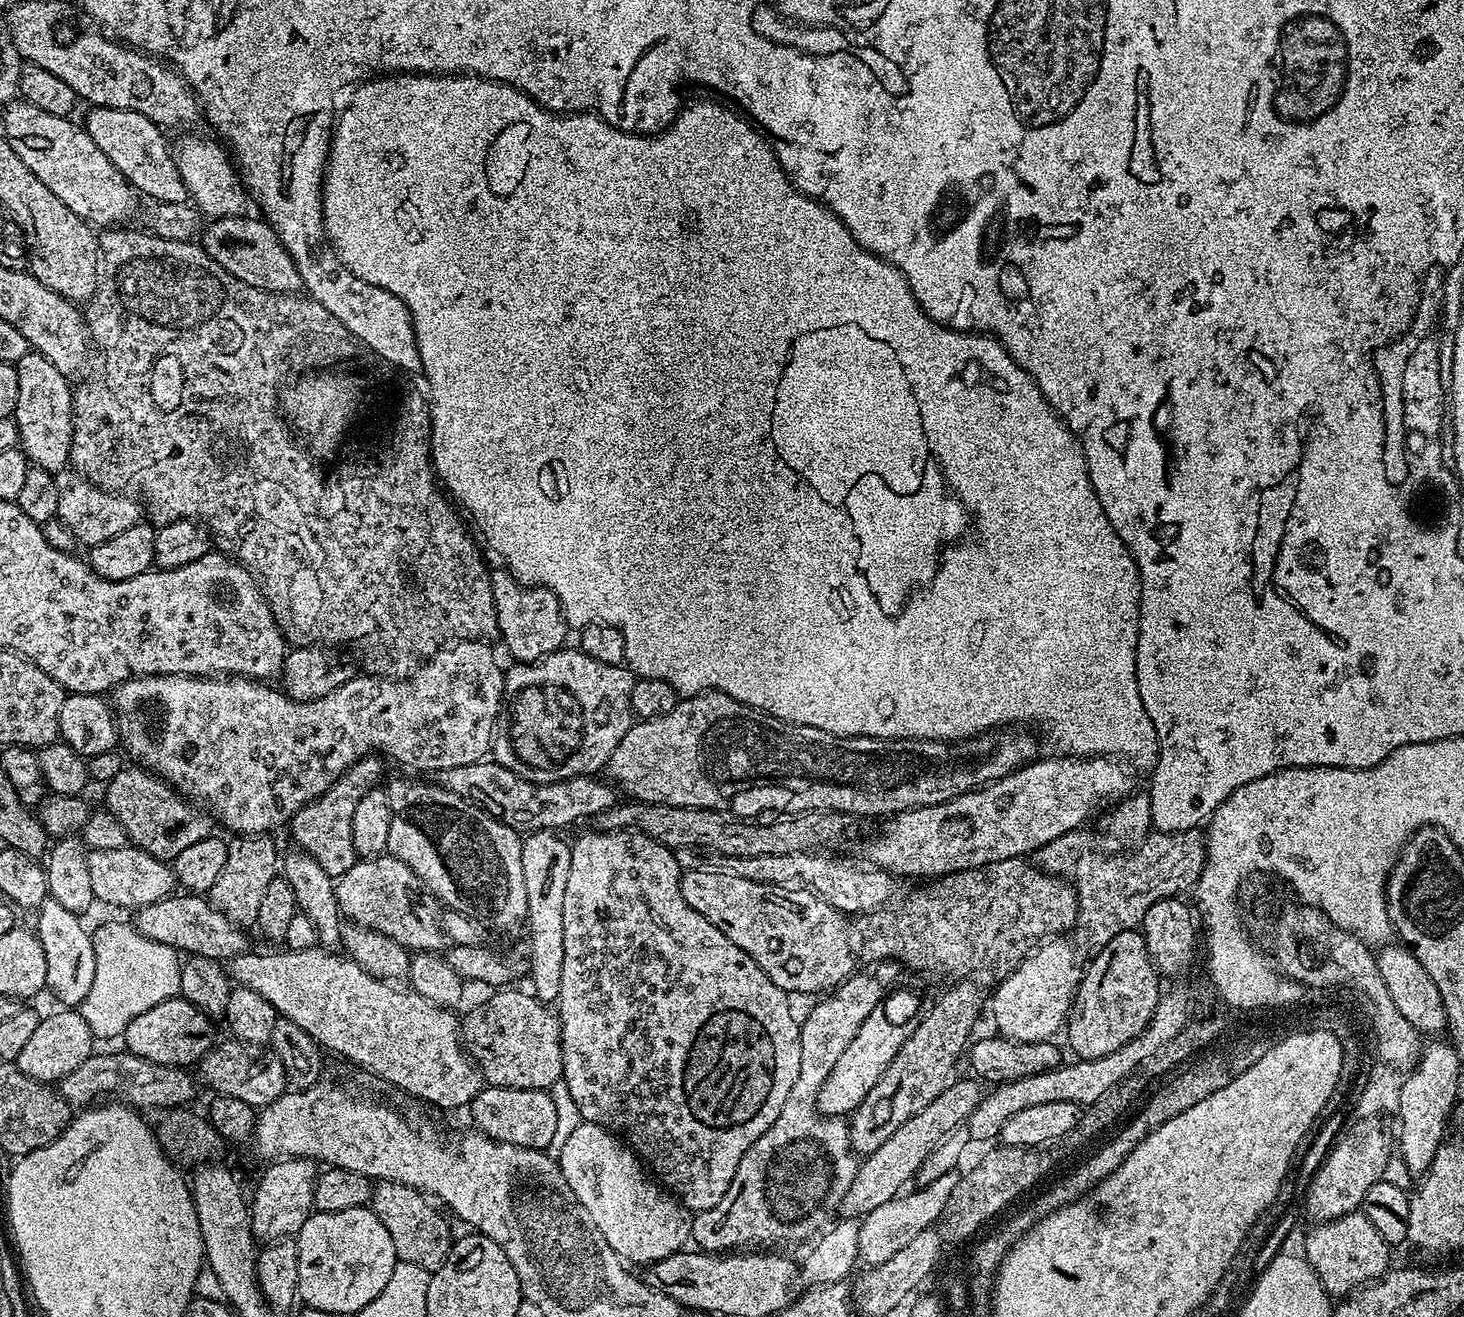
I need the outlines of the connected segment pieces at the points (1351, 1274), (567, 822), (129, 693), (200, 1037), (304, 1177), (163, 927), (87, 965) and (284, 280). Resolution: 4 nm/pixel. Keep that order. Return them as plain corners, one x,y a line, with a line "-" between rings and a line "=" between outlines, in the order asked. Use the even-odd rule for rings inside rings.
1360,1210
1340,1216
1336,1220
1317,1223
1304,1240
1303,1255
1309,1266
1318,1274
1318,1282
1327,1290
1329,1297
1343,1298
1383,1277
1389,1271
1388,1252
1390,1245
1374,1228
1374,1223
=
593,774
554,782
556,788
552,787
552,816
548,816
548,804
544,804
544,784
531,784
529,780
520,776
520,825
516,827
516,831
527,834
545,830
564,830
560,828
568,828
587,816
588,819
594,818
602,810
610,810
618,802
617,789
607,779
604,781
599,780
600,778
599,775
=
462,640
456,643
453,643
451,646
445,646
440,649
440,651
436,652
432,656
428,657
427,660
424,661
423,664
420,665
419,668
416,669
415,672
412,673
411,676
403,679
403,680
390,680
386,676
374,676
371,674
357,674
352,677
351,680
348,680
342,686
338,686
338,690
330,690
330,694
326,694
322,698
318,698
317,700
311,700
310,702
302,702
301,700
292,700
289,696
284,695
283,691
277,690
276,692
269,686
267,683
258,681
258,680
250,680
246,676
226,676
223,674
209,674
207,676
134,676
130,680
125,680
124,683
116,685
114,691
110,696
110,703
112,705
112,711
116,713
116,731
118,733
119,743
124,744
123,751
126,753
128,751
129,761
135,762
139,767
146,768
148,771
153,772
154,775
159,776
161,780
165,780
168,784
172,785
173,788
176,789
177,792
183,794
185,797
192,798
192,795
196,795
197,801
203,802
206,805
207,811
211,813
213,817
217,821
220,820
225,824
226,827
229,828
229,833
239,834
242,836
249,836
250,834
268,834
273,830
271,828
280,828
289,823
291,821
292,815
298,810
302,810
302,806
306,806
312,800
317,800
320,795
324,793
324,791
329,788
330,785
334,783
334,781
341,776
341,774
349,768
350,765
356,764
360,761
363,756
370,756
373,754
379,754
381,757
387,758
389,756
392,760
397,760
400,764
405,764
408,768
417,768
420,772
429,772
429,774
435,774
442,770
447,770
451,767
456,766
470,766
472,763
478,763
483,761
485,757
489,755
490,749
492,747
492,737
494,735
494,729
496,727
496,721
500,715
500,710
502,707
502,701
504,698
504,672
502,671
502,667
500,668
500,664
496,661
496,656
491,652
490,649
487,648
487,643
484,640
=
173,998
150,1006
146,1014
138,1014
130,1026
122,1033
123,1047
133,1052
138,1058
146,1058
155,1064
169,1064
175,1068
199,1065
213,1044
217,1043
213,1017
207,1016
183,998
=
285,1158
267,1165
268,1168
260,1176
256,1184
256,1193
250,1196
250,1211
252,1214
252,1236
261,1245
271,1244
274,1240
282,1240
298,1234
308,1217
314,1211
314,1190
316,1189
316,1178
318,1168
311,1160
298,1160
=
173,894
150,906
135,909
134,927
146,938
162,942
188,956
205,956
211,960
227,962
243,952
249,951
249,933
240,925
230,922
212,903
200,894
=
47,898
35,909
36,937
42,942
42,954
46,954
46,982
45,989
57,1000
57,1005
79,1006
90,994
87,981
94,978
94,946
92,945
92,932
84,929
79,915
61,903
-
68,980
81,980
81,984
68,984
=
251,214
209,219
198,240
204,252
210,254
210,258
214,258
214,262
218,262
222,270
234,274
234,278
246,282
246,286
254,286
263,292
289,294
299,293
304,288
294,258
290,258
290,254
276,236
276,231
263,219
255,220

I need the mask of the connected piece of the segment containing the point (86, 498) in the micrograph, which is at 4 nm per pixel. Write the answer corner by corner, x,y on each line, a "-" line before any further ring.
75,470
55,473
58,490
58,510
56,515
69,528
77,545
101,544
141,523
142,508
133,497
122,492
107,492
94,486

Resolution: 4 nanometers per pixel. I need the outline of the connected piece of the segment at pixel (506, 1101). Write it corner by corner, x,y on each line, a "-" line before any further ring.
481,1087
472,1099
470,1113
479,1131
498,1142
513,1144
519,1148
551,1149
554,1142
558,1113
554,1110
551,1091
543,1088
494,1088

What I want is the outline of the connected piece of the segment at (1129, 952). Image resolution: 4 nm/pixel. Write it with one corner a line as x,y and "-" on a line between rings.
1143,931
1114,934
1110,942
1099,945
1097,952
1100,953
1093,958
1092,965
1083,969
1080,989
1066,1021
1068,1044
1082,1060
1114,1054
1114,1050
1142,1034
1162,995
1161,977
1146,950

